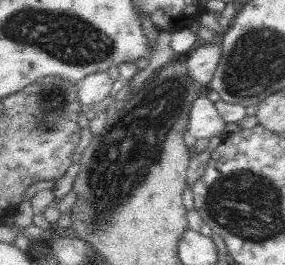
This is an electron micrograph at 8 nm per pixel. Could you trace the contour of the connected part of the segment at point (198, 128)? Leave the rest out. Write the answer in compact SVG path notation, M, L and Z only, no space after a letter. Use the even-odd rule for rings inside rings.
M205 95L195 100L188 122L188 132L196 139L218 137L227 124L214 102L211 102L211 99Z

